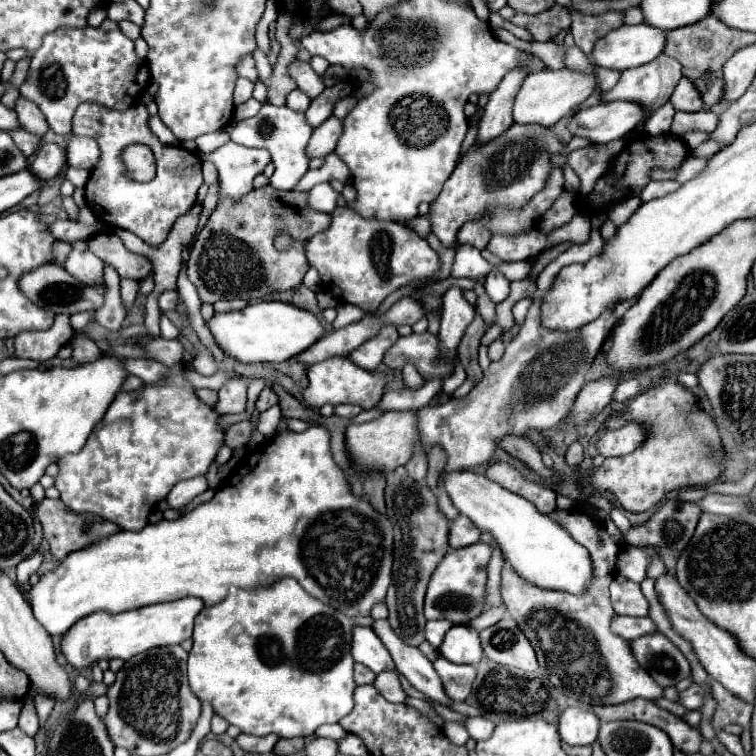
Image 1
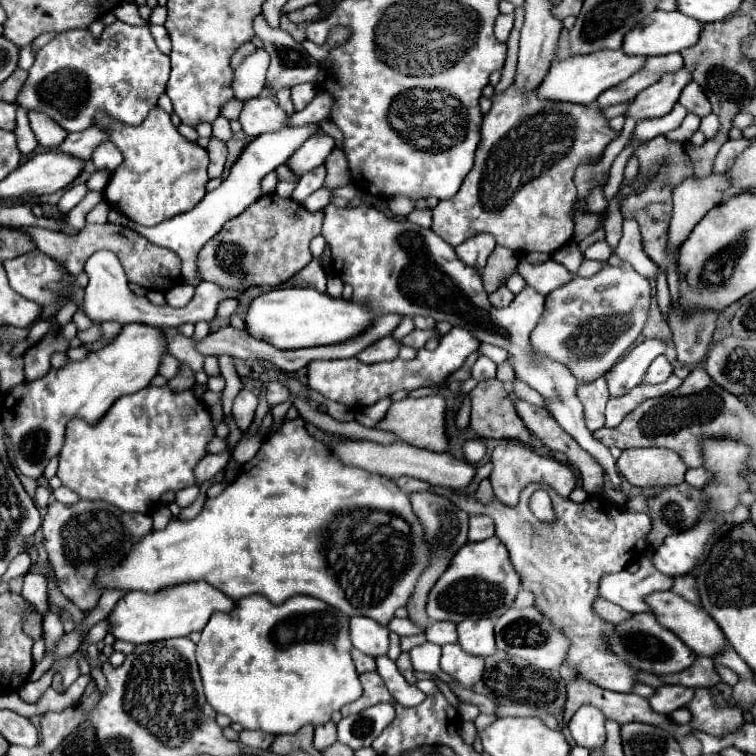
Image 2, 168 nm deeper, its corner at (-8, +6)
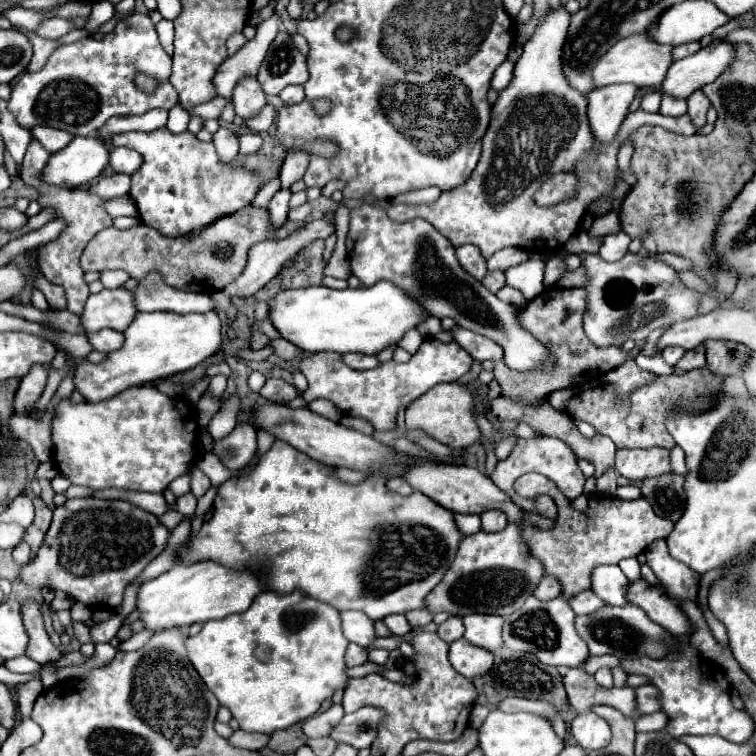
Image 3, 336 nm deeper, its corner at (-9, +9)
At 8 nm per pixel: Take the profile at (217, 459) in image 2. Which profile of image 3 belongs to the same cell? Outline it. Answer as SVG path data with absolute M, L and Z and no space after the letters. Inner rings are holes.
M230 398L226 404L222 404L220 412L212 418L212 424L208 426L208 432L212 434L212 438L218 442L222 438L226 438L232 428L236 426L236 410L240 406L238 398Z

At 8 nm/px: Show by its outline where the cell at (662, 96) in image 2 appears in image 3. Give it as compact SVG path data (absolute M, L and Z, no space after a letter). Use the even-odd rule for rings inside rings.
M716 40L706 48L700 48L696 54L686 56L674 62L660 84L660 92L674 98L688 98L694 90L716 80L724 68L732 62L734 50L732 44Z

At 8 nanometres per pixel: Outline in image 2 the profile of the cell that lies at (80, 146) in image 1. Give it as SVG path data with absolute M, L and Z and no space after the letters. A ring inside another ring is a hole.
M105 141L95 149L95 155L91 161L95 163L97 169L113 173L123 163L123 153L111 141Z

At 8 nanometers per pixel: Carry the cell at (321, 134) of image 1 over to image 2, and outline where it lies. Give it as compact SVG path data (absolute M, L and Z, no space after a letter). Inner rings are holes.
M313 135L309 137L289 159L287 159L287 167L295 173L295 175L305 175L311 169L319 167L325 163L327 155L333 151L335 141L329 135Z

